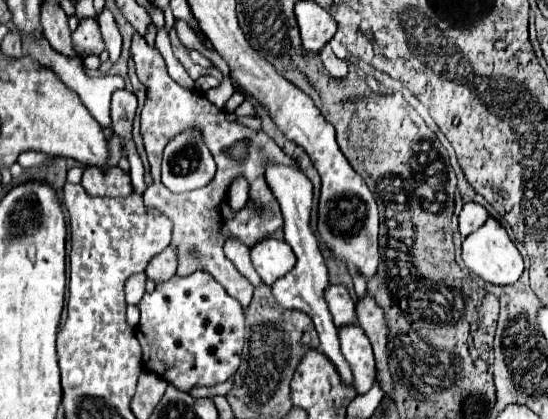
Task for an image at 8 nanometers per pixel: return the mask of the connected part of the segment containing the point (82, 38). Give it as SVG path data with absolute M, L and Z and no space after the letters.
M91 17L79 19L77 29L71 33L71 41L73 41L75 53L81 57L87 57L91 53L99 55L105 49L101 33L99 33L99 23L97 19L91 19Z

